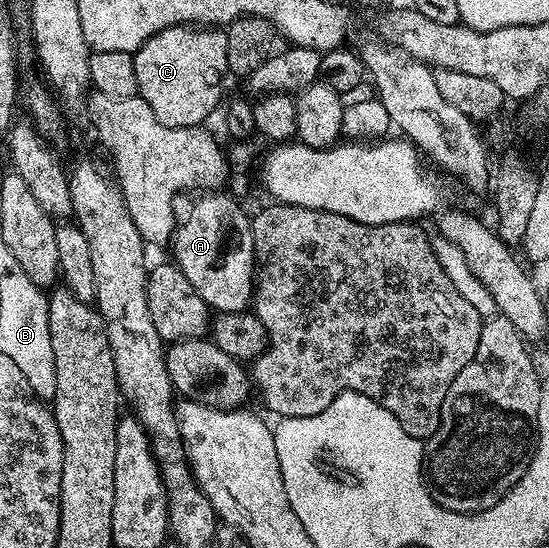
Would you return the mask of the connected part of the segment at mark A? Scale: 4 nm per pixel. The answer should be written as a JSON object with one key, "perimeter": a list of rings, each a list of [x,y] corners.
{"perimeter":[[[211,190],[191,208],[187,221],[180,223],[173,237],[175,244],[174,263],[189,278],[193,290],[205,298],[207,307],[216,313],[246,312],[252,307],[255,294],[255,281],[257,279],[257,265],[255,263],[255,243],[251,229],[251,216],[239,209],[240,205],[231,195],[223,190]]]}

